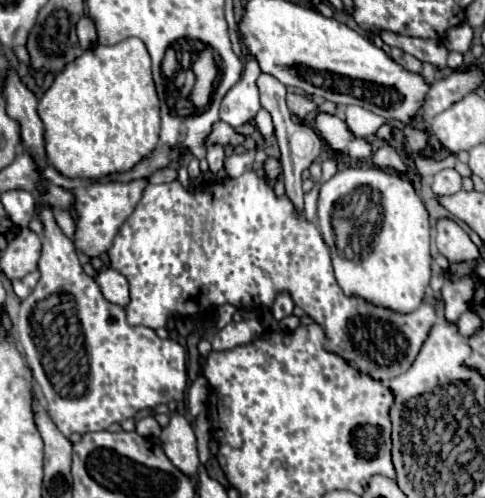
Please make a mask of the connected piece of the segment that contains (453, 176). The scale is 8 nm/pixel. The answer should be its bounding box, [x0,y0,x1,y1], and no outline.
[432,168,462,196]

